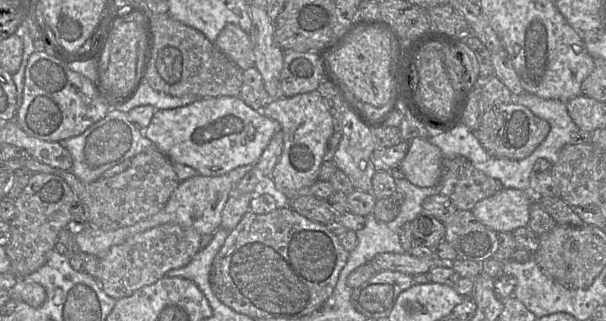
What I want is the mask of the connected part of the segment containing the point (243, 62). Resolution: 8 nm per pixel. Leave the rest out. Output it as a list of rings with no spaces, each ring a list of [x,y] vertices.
[[[227,24],[219,33],[214,45],[243,71],[255,64],[249,34],[235,24]]]

